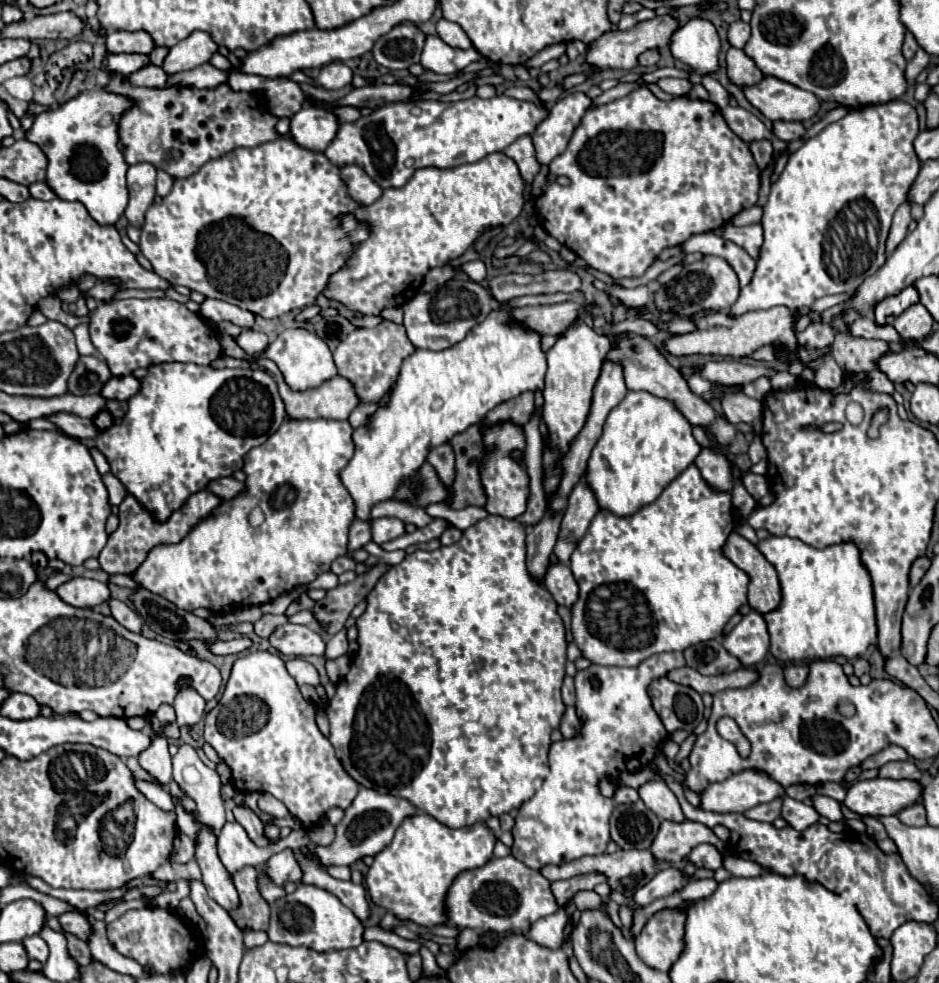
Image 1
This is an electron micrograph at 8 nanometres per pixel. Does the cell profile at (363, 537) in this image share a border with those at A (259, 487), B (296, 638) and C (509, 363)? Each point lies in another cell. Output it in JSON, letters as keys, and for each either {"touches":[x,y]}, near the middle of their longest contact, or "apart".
{"A":{"touches":[348,535]},"B":"apart","C":{"touches":[362,518]}}

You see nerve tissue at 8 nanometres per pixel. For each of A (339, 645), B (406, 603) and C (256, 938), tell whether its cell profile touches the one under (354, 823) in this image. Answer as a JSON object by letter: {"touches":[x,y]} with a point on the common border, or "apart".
{"A":"apart","B":{"touches":[392,794]},"C":"apart"}

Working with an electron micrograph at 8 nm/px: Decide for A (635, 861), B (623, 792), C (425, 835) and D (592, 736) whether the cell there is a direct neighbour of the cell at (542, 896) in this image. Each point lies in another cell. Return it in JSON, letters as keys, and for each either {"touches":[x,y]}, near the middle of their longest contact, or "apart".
{"A":{"touches":[544,876]},"B":"apart","C":{"touches":[453,881]},"D":{"touches":[524,864]}}

